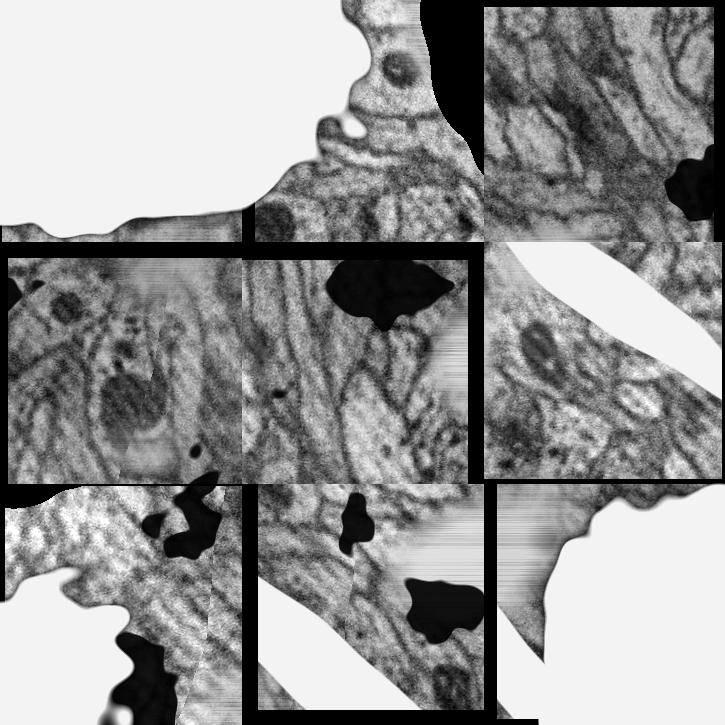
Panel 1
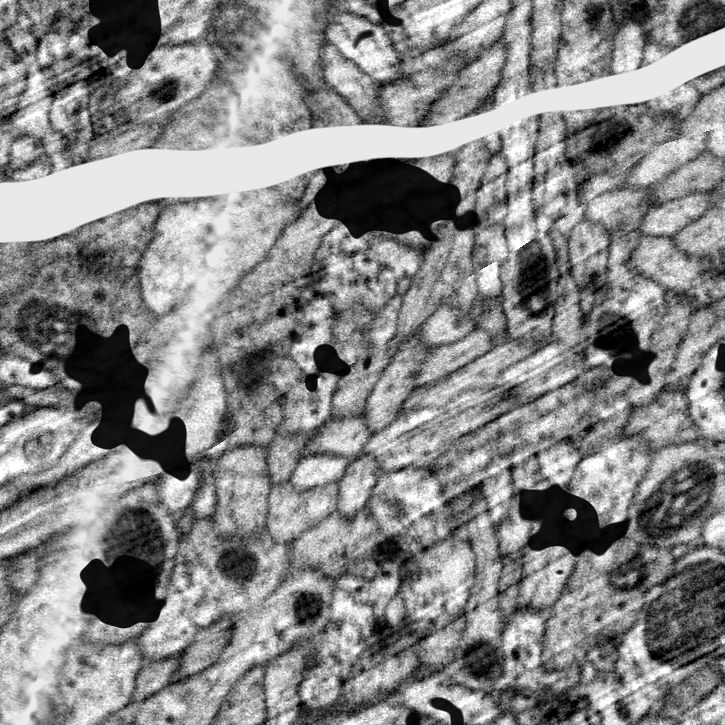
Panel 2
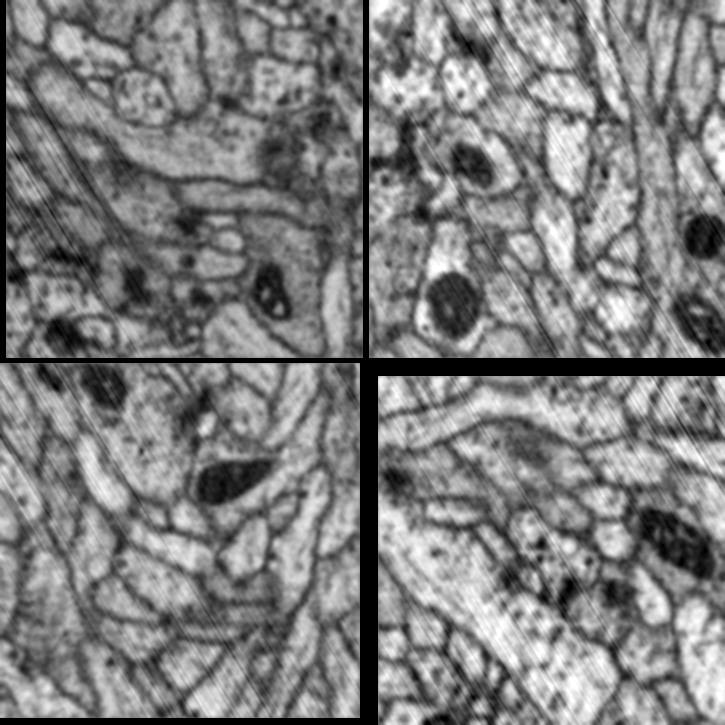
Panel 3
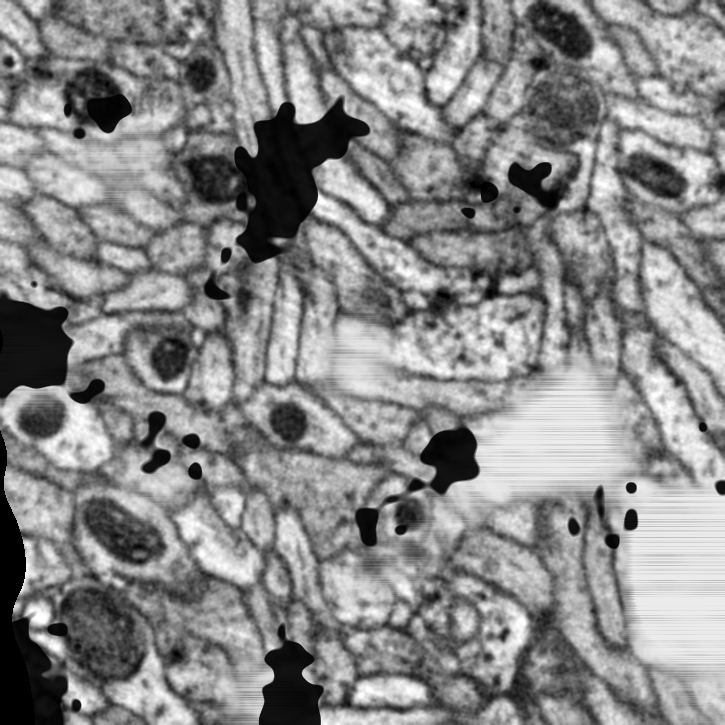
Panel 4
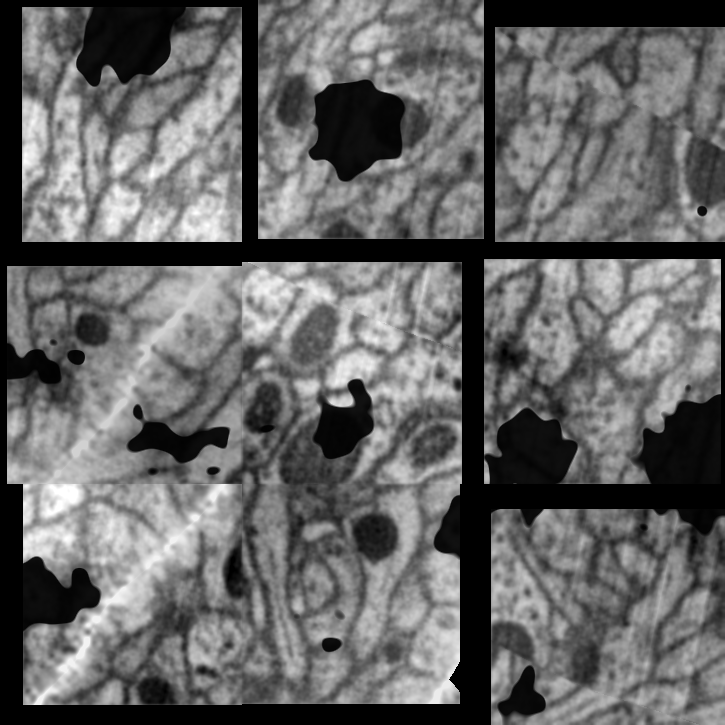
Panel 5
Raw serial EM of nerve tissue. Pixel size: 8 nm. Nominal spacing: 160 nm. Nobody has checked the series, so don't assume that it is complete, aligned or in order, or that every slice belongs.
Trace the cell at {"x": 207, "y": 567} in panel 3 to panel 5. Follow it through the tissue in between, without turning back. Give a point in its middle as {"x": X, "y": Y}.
{"x": 699, "y": 605}

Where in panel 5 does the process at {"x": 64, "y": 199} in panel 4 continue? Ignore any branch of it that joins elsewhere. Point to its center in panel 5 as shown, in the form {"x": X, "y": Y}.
{"x": 446, "y": 634}

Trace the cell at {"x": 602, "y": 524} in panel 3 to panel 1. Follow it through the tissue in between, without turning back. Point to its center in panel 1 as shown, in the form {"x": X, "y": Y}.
{"x": 642, "y": 399}

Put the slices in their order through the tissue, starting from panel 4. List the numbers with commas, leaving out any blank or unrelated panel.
4, 2, 5, 1, 3

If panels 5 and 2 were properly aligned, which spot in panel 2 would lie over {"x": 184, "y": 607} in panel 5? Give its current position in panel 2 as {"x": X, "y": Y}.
{"x": 508, "y": 561}

